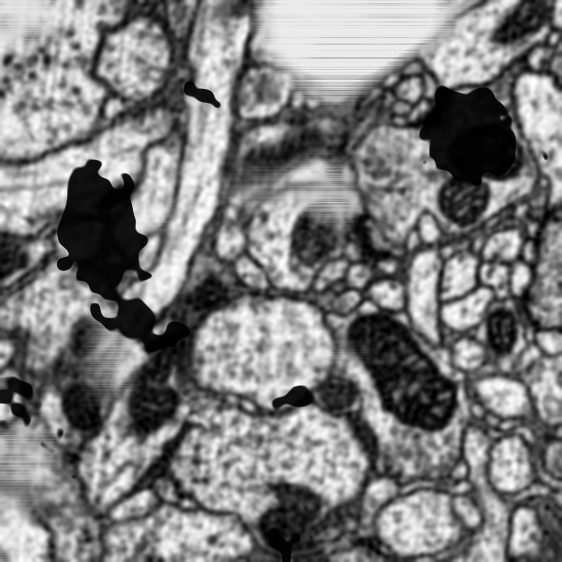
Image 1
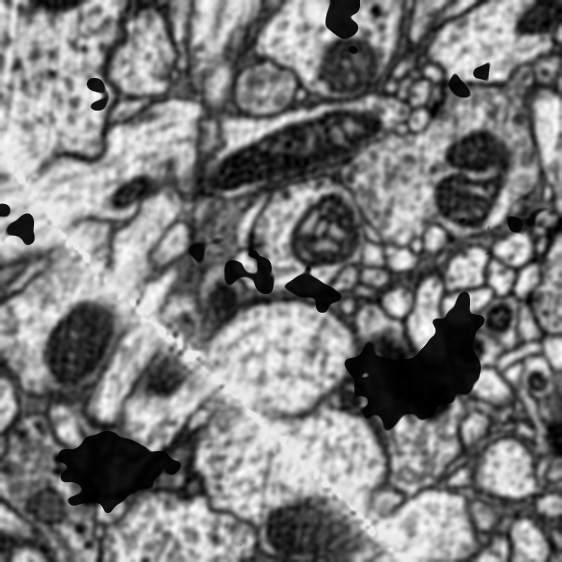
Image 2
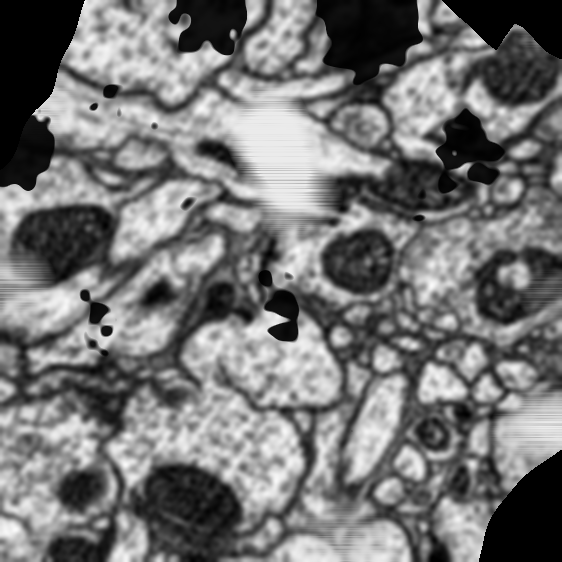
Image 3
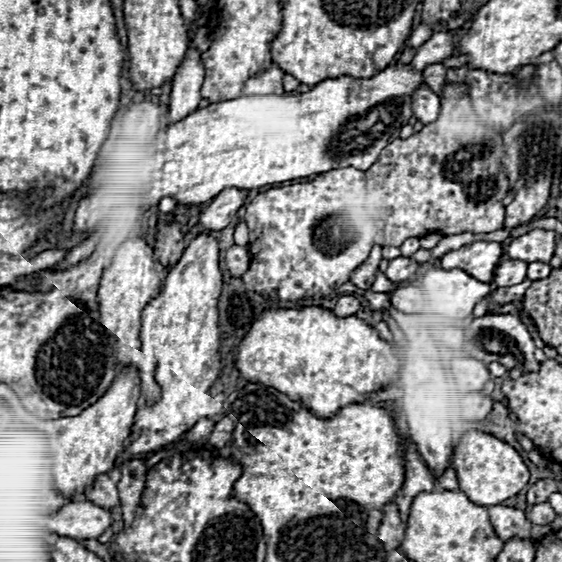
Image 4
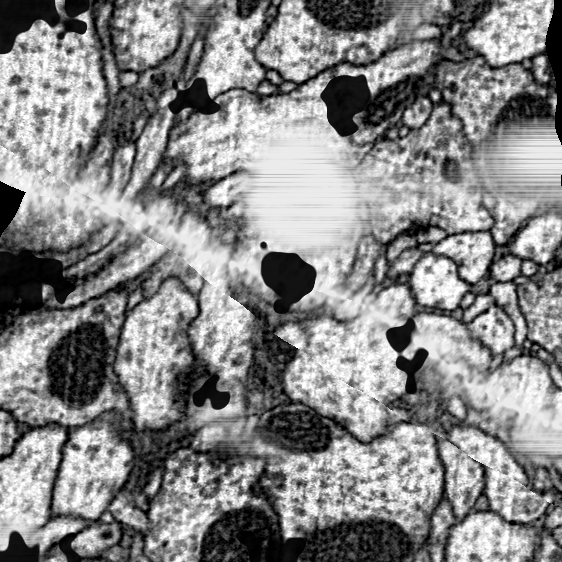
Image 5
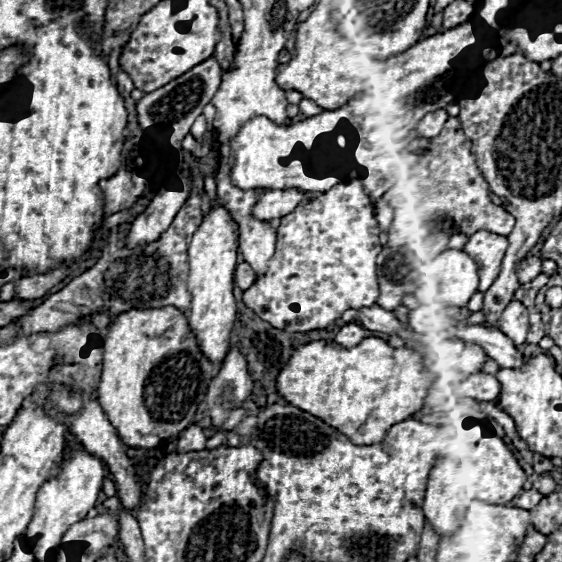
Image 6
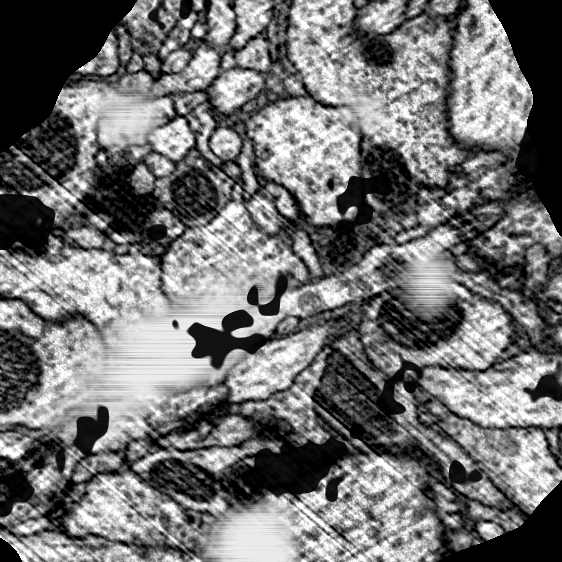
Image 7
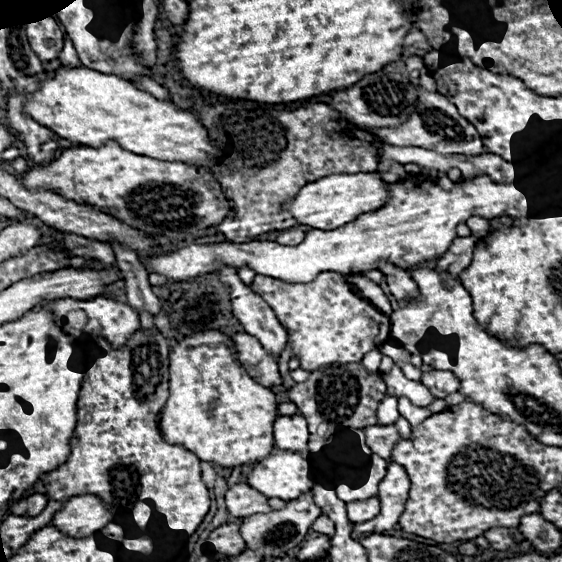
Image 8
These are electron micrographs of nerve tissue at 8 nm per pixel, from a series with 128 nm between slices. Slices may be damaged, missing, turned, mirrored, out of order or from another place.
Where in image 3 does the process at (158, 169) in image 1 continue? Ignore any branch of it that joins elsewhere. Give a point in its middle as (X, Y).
(161, 214)

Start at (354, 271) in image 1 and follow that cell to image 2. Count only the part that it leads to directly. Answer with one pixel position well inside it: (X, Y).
(374, 277)

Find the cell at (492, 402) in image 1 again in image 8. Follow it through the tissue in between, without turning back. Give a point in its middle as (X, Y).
(287, 476)

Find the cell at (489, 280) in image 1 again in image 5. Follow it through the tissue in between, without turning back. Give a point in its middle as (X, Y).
(508, 269)

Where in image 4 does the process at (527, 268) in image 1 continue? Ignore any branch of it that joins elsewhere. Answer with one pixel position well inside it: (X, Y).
(537, 270)

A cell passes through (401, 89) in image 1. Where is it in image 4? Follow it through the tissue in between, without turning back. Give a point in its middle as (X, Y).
(428, 105)

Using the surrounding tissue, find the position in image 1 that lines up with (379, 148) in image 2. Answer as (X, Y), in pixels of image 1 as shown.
(377, 146)

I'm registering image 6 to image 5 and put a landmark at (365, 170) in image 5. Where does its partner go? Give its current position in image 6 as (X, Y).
(391, 191)

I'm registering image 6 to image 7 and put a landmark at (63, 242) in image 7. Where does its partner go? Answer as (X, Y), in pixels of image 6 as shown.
(437, 115)

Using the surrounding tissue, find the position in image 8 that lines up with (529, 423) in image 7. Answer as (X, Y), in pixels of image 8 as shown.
(86, 72)

